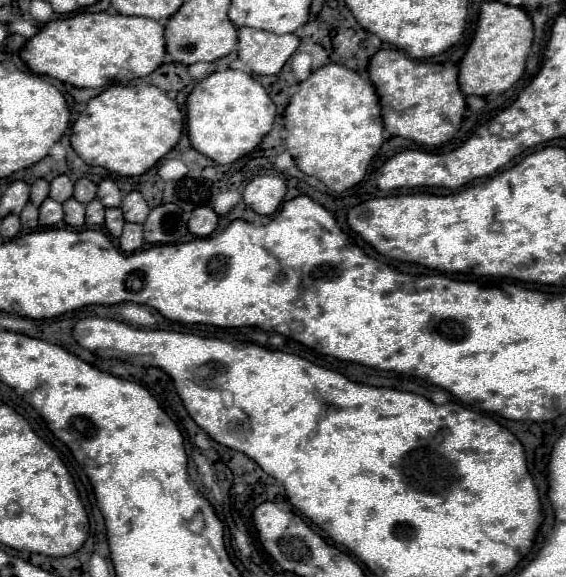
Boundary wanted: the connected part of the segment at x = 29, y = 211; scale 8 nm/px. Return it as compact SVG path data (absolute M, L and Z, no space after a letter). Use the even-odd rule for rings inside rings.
M28 202L20 214L20 220L26 230L36 230L38 228L38 208L32 202Z

